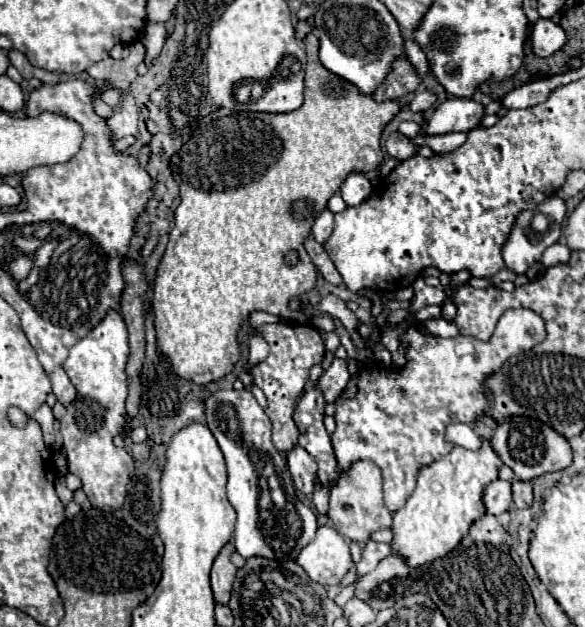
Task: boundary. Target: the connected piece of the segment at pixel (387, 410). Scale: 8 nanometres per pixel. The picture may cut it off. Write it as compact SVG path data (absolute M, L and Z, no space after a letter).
M508 309L500 317L490 341L480 341L480 339L472 339L464 335L442 339L442 337L420 331L416 325L408 327L400 339L402 345L408 345L404 351L406 365L400 369L376 367L376 365L364 367L360 369L358 375L354 375L348 381L342 395L334 401L336 431L332 433L332 445L334 445L338 465L344 471L348 471L348 467L352 467L352 463L360 459L368 459L376 463L376 467L380 467L382 477L384 477L384 487L382 487L384 503L390 513L398 511L416 487L418 467L422 467L424 463L432 459L438 459L440 451L450 451L452 443L448 443L444 437L446 425L448 423L466 423L466 425L476 423L490 409L490 401L486 397L486 379L494 375L496 371L500 371L506 359L510 359L512 355L530 351L534 345L542 343L544 337L546 337L544 321L540 315L536 315L530 309Z

